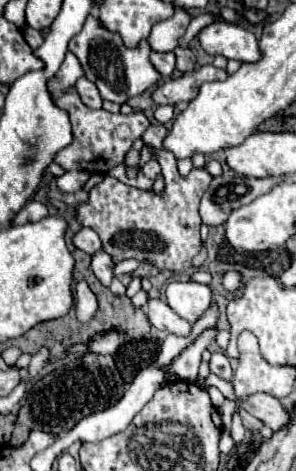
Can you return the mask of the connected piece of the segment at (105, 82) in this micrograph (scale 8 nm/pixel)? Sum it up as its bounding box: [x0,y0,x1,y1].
[69,17,159,103]

